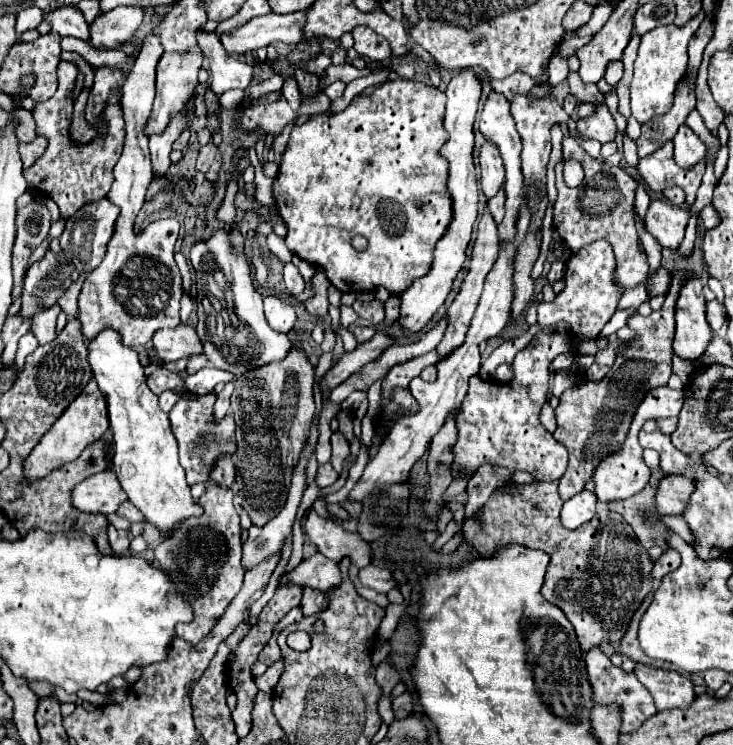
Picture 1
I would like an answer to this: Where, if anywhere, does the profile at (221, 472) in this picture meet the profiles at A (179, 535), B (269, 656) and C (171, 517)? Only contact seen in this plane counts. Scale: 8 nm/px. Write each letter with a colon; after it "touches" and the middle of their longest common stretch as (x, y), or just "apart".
A: touches (218, 484)
B: apart
C: apart

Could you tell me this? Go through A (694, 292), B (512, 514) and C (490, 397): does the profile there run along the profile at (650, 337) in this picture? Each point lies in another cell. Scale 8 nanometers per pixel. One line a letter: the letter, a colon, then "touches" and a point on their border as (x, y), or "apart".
A: touches (674, 313)
B: touches (558, 492)
C: touches (567, 454)

